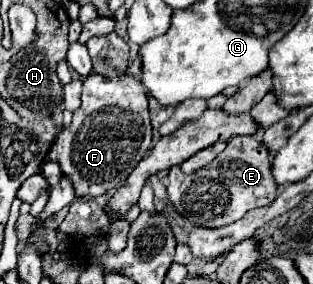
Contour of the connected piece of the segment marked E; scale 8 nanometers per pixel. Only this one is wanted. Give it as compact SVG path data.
M236 136L208 166L184 174L178 166L168 172L168 198L176 210L194 226L220 228L240 220L248 210L268 206L276 198L276 180L272 176L272 152L260 136Z

